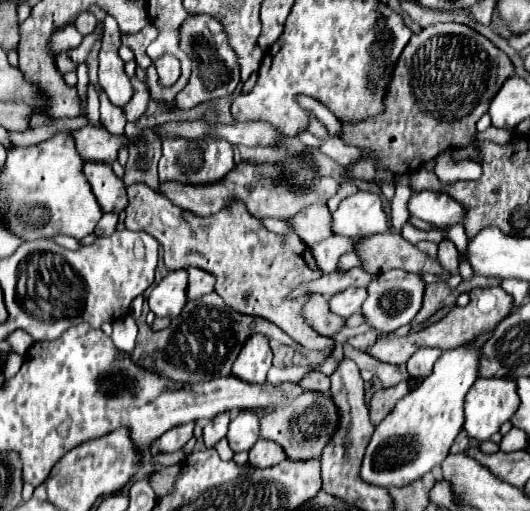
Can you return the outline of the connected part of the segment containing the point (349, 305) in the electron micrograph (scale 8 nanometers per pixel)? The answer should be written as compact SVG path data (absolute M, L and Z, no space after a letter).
M348 287L346 291L340 291L336 293L328 305L330 305L330 311L334 315L340 315L340 317L350 317L354 313L360 311L360 305L364 303L366 299L366 289L358 289L358 287Z

